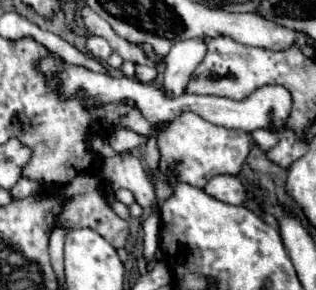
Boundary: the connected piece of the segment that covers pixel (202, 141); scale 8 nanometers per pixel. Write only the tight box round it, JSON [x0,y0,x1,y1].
[151,111,251,201]

